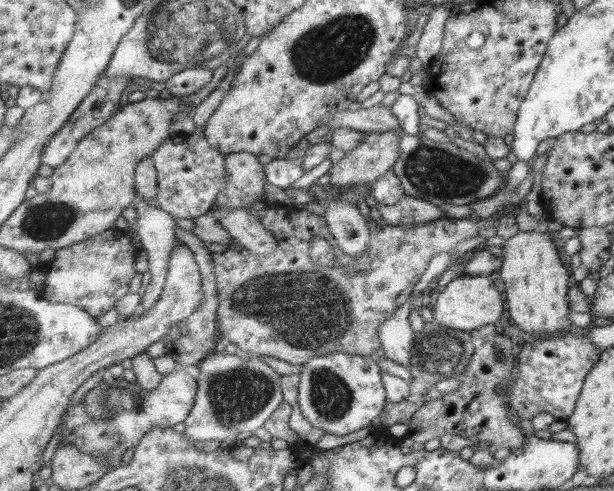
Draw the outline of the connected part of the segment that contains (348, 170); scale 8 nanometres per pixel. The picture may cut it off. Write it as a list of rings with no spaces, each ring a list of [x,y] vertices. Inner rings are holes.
[[[393,131],[365,133],[364,141],[361,146],[348,151],[344,157],[336,162],[330,169],[331,185],[338,189],[343,187],[353,187],[353,185],[367,185],[369,189],[373,183],[394,169],[399,155],[401,155],[401,147],[399,147],[400,136]]]

